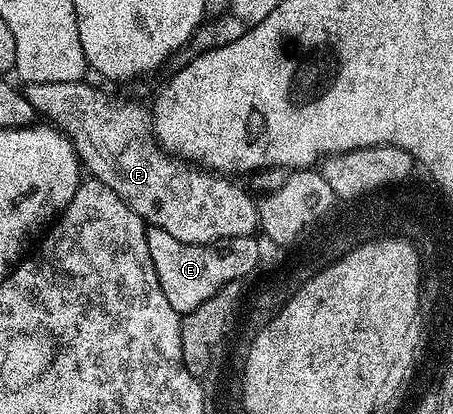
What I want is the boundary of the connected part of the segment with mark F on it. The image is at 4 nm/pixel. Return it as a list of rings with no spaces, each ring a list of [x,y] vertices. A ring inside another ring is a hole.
[[[88,80],[79,82],[30,82],[23,87],[26,100],[41,119],[67,134],[76,155],[80,157],[83,169],[91,177],[102,180],[135,212],[148,226],[170,232],[174,240],[190,244],[223,242],[226,238],[247,238],[260,230],[260,207],[249,191],[239,186],[239,181],[219,173],[205,170],[177,155],[168,153],[156,140],[152,116],[147,105],[140,102],[123,102],[95,90]]]

